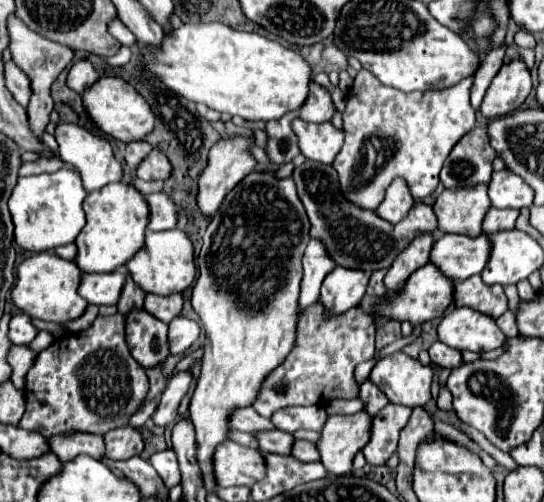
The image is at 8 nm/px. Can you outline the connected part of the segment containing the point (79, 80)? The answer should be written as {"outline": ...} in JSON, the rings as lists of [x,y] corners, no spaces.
{"outline":[[[77,61],[69,69],[67,87],[77,93],[85,93],[97,79],[99,79],[99,73],[93,69],[93,65],[89,61]]]}

